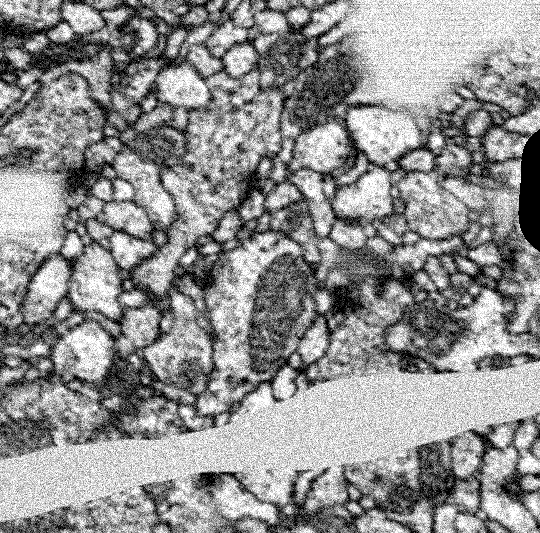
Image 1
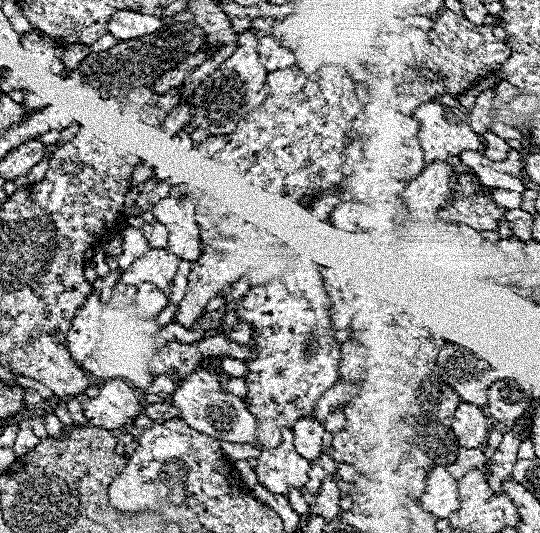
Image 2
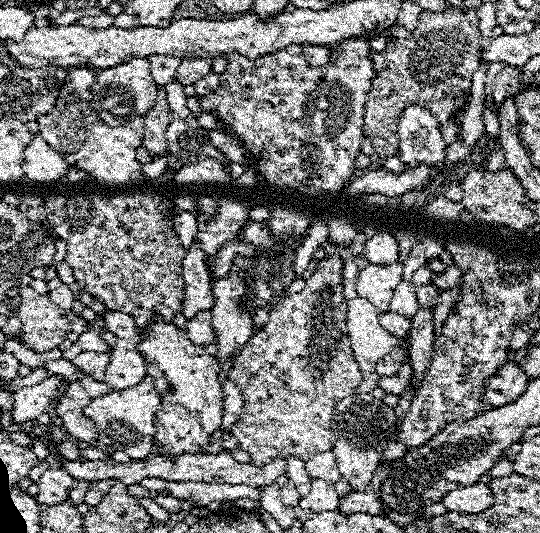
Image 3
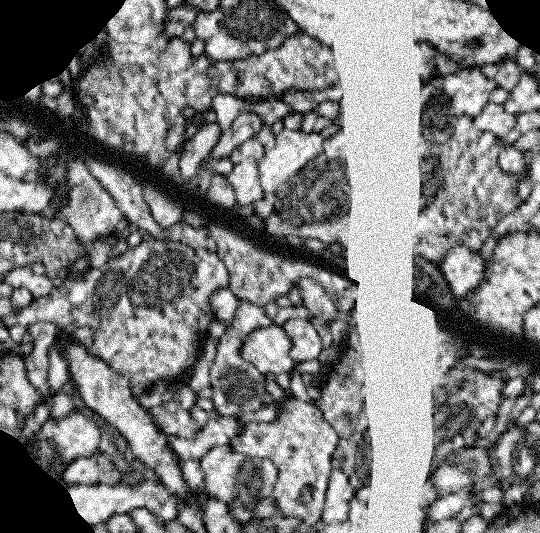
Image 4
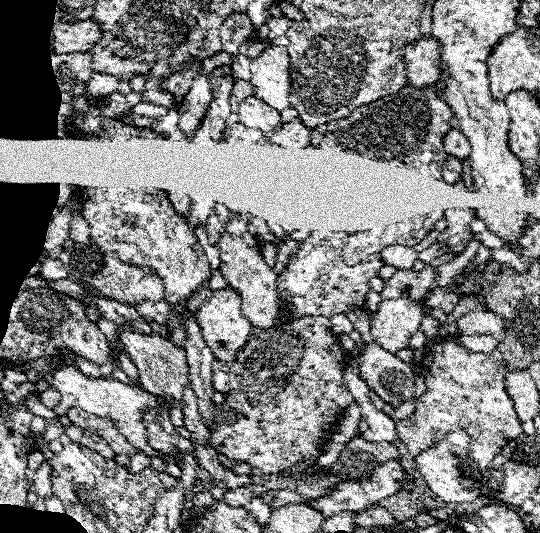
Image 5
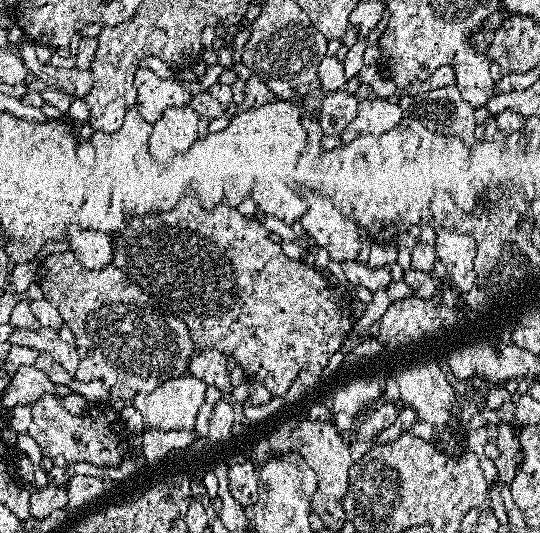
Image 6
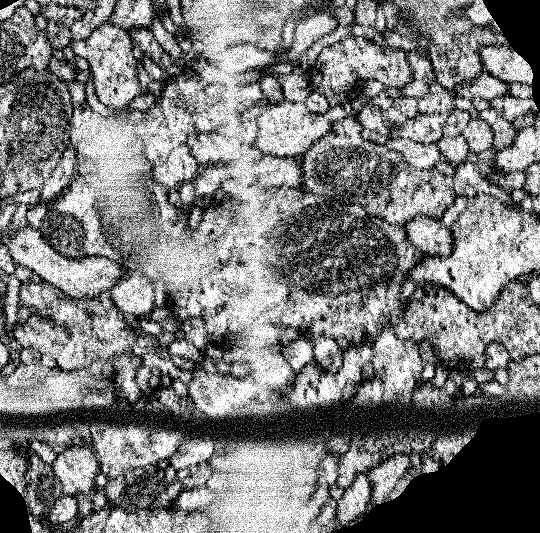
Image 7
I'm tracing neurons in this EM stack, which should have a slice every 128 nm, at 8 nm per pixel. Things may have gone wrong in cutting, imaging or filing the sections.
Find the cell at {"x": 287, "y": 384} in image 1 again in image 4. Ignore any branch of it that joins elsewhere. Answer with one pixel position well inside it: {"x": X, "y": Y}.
{"x": 308, "y": 344}

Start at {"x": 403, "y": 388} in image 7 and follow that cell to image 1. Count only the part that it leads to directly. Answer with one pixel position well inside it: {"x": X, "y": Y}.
{"x": 382, "y": 134}

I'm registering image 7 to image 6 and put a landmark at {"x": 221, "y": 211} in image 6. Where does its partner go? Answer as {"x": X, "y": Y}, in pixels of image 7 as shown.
{"x": 305, "y": 325}

